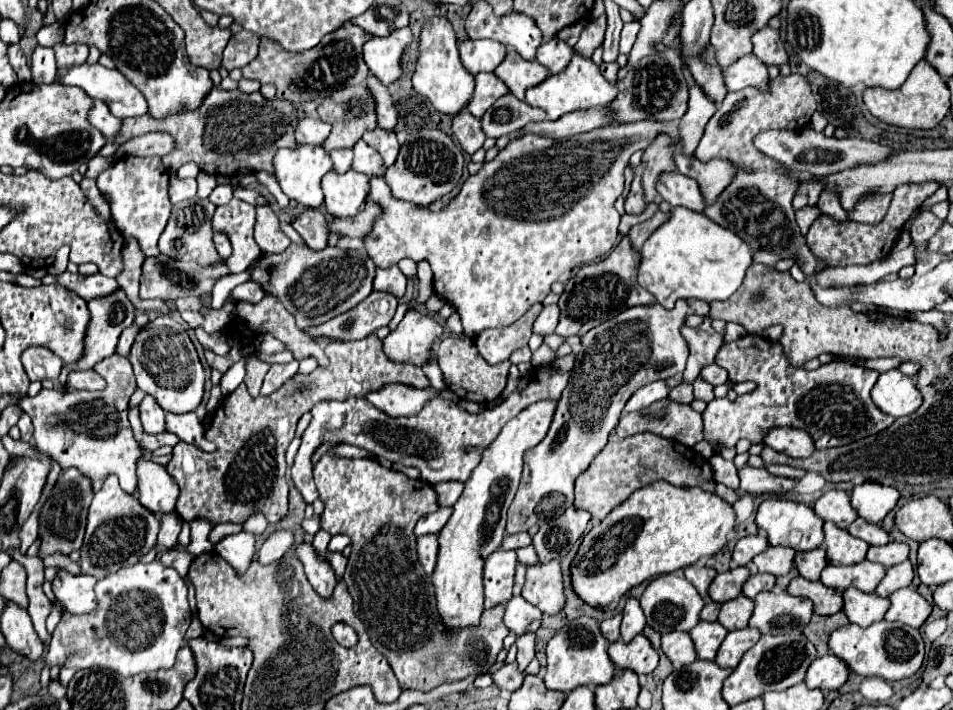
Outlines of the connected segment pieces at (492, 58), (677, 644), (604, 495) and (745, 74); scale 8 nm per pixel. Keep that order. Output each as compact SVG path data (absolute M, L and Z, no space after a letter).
M483 39L483 41L463 41L459 45L459 53L461 53L461 61L463 67L477 75L481 71L495 71L499 67L499 63L505 59L507 55L507 47L499 41L491 41L491 39Z
M671 631L661 637L661 651L671 659L675 665L689 665L697 659L693 649L693 641L685 631Z
M645 431L645 433L635 433L631 437L625 437L625 439L615 439L611 435L609 443L593 459L589 469L577 477L575 507L589 511L595 519L603 519L611 513L611 509L623 503L635 489L645 487L647 483L655 483L659 479L677 487L693 485L693 487L701 487L703 491L715 493L715 479L713 479L713 471L707 459L699 457L699 453L695 453L689 447L687 447L687 457L685 457L685 447L681 443Z
M755 55L741 57L737 65L725 69L725 81L729 91L741 91L745 87L755 87L759 91L769 91L769 73L767 65Z

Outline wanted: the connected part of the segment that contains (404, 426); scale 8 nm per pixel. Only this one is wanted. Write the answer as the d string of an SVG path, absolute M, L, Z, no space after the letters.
M537 367L521 377L517 389L503 401L493 407L487 407L479 413L469 413L461 409L458 403L447 401L443 397L431 399L423 407L419 415L413 417L387 417L377 407L373 407L367 399L347 399L347 401L319 401L313 407L311 425L303 433L301 447L295 455L295 463L291 467L291 477L295 487L301 491L307 503L313 503L319 497L319 491L313 483L313 463L311 455L323 441L333 443L351 443L367 449L375 457L389 459L393 463L409 465L419 469L421 479L429 485L441 481L461 481L465 483L473 471L473 467L481 461L483 449L499 435L503 425L513 419L521 409L539 401L539 399L559 399L563 389L569 383L569 371L563 375L553 367Z

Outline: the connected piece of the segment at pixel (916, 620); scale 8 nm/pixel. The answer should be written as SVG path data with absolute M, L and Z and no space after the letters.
M913 587L897 589L889 601L891 607L885 615L885 621L901 621L919 629L931 613L931 605Z

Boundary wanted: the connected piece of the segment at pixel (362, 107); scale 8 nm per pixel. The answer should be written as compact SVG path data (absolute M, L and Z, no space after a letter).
M361 83L361 85L355 85L355 87L347 87L347 89L341 89L341 91L335 91L331 97L327 97L319 109L317 109L317 115L321 121L327 121L331 123L333 131L331 131L331 137L323 143L323 147L327 151L333 151L333 149L351 149L361 137L365 131L371 131L377 127L377 113L375 113L375 99L373 95L369 93L367 85Z

